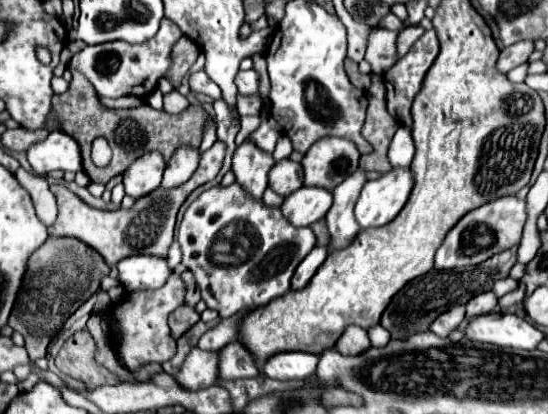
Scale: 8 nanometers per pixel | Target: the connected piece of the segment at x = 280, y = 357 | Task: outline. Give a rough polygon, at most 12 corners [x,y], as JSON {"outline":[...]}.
{"outline":[[279,352],[263,372],[275,380],[305,380],[319,356]]}

